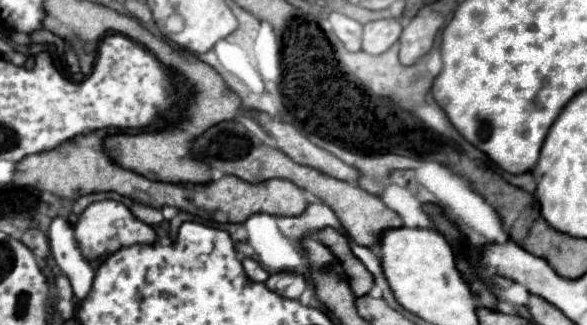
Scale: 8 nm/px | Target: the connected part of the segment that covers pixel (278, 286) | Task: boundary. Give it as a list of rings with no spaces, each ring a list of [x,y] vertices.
[[[278,272],[266,280],[266,286],[284,298],[300,298],[306,290],[306,278],[294,272]]]

